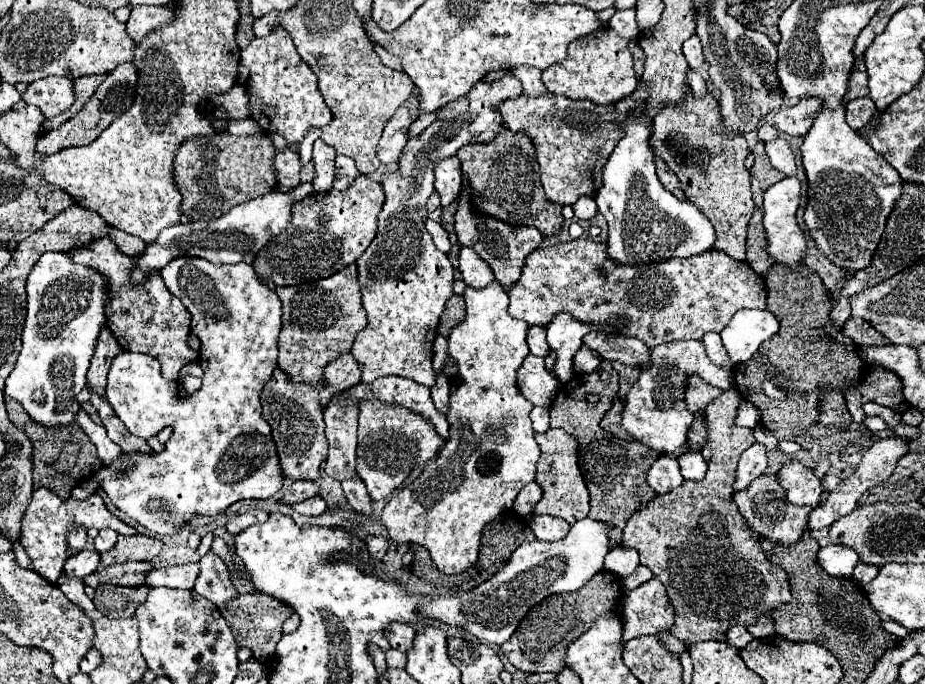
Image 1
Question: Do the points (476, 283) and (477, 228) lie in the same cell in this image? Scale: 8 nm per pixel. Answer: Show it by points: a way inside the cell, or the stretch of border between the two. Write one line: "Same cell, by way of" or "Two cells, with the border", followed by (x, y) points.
Two cells, with the border (460, 246), (473, 249), (489, 265), (493, 272), (494, 280)

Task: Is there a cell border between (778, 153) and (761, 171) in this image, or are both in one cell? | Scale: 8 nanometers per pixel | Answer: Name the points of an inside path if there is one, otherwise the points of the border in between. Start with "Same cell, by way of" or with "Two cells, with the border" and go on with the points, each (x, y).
Two cells, with the border (764, 142), (764, 148), (767, 152), (770, 164), (773, 167), (775, 167), (777, 171), (782, 171), (783, 173), (785, 173), (786, 176)

